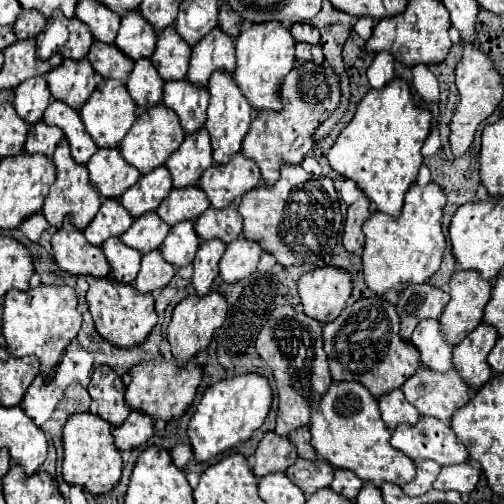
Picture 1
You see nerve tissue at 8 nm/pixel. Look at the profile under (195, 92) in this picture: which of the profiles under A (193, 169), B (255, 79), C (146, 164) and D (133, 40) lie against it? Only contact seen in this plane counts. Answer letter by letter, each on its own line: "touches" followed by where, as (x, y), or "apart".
A: touches (195, 130)
B: apart
C: touches (176, 116)
D: apart

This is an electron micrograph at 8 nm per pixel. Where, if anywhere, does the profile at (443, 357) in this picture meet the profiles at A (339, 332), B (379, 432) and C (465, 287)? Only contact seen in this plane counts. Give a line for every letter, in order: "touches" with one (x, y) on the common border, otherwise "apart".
A: touches (417, 349)
B: apart
C: touches (444, 333)

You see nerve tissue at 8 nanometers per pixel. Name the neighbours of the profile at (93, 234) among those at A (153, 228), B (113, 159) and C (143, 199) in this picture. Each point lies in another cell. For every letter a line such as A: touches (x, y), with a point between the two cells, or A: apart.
A: touches (128, 227)
B: touches (111, 197)
C: touches (126, 208)

